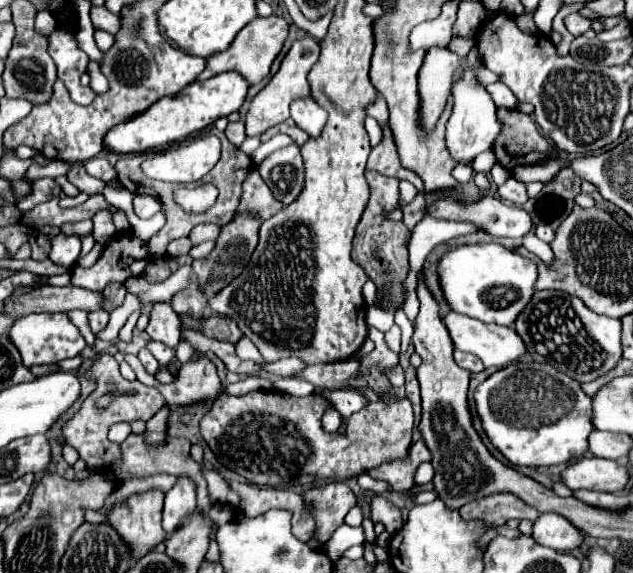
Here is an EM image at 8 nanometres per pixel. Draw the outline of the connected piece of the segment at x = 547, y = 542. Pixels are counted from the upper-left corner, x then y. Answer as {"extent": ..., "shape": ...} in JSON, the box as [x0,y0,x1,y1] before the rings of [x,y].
{"extent":[531,513,583,553],"shape":[[[541,513],[533,523],[531,537],[543,545],[561,553],[569,553],[581,545],[583,533],[575,529],[565,517],[557,513]]]}

